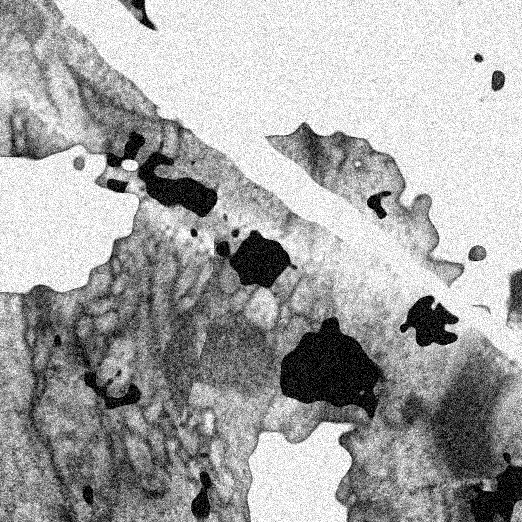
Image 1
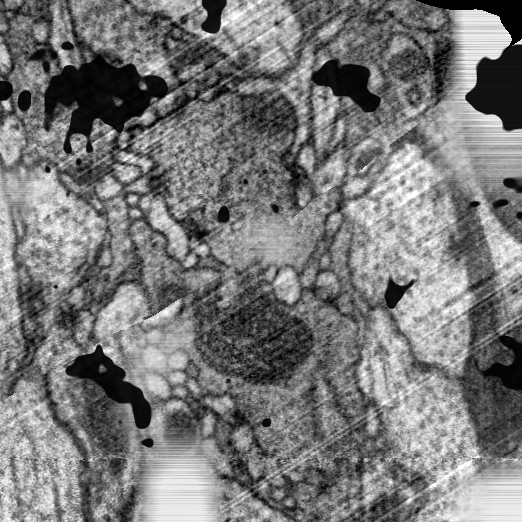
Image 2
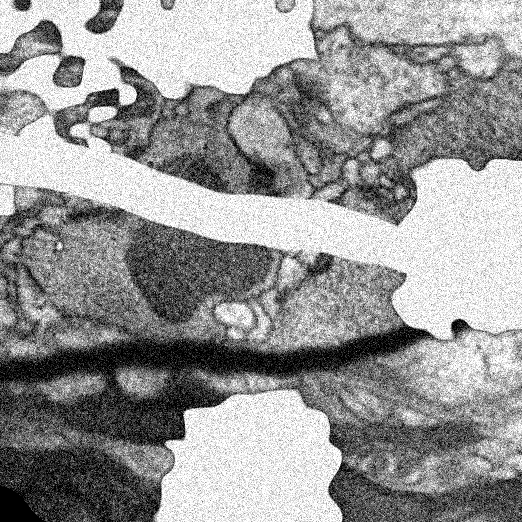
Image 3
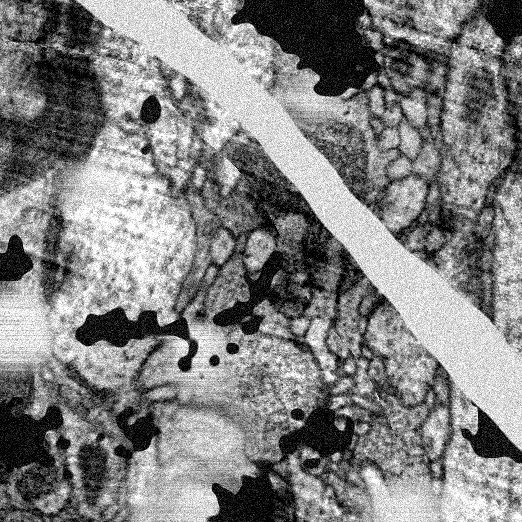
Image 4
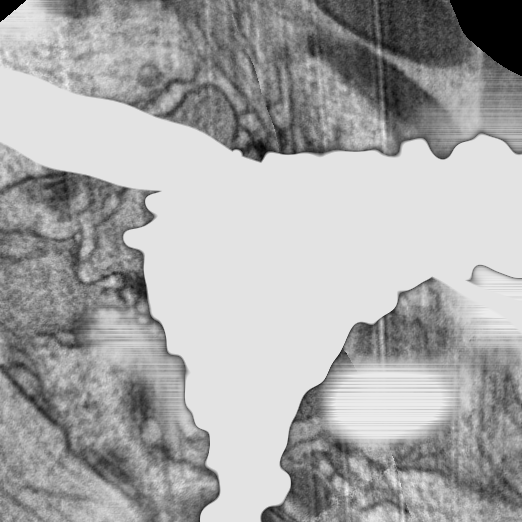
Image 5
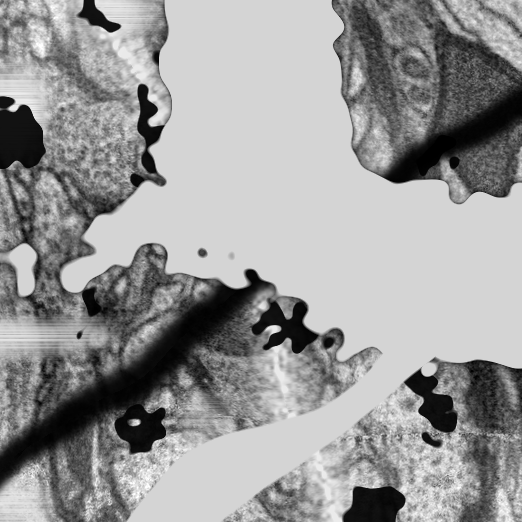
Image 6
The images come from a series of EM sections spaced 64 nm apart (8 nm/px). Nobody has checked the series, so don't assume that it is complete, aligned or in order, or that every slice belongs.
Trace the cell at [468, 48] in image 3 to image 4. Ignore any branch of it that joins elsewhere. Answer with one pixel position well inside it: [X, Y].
[434, 432]

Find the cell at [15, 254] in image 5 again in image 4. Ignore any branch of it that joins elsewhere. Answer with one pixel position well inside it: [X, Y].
[352, 498]

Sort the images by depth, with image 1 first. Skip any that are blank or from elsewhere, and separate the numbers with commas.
1, 4, 2, 5, 6, 3

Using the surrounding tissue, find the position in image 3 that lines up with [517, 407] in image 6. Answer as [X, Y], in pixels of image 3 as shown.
[10, 442]

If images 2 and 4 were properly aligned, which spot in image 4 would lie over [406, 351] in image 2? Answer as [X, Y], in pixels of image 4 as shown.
[157, 160]

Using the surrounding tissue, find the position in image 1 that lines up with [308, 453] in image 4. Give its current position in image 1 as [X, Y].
[156, 138]

